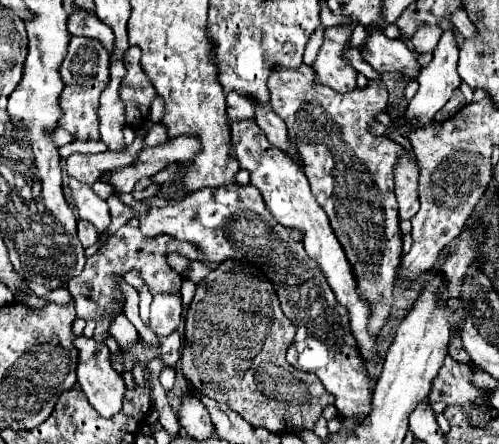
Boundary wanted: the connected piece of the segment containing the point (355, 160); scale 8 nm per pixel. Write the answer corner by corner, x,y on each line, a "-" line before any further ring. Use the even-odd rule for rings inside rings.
302,64
296,70
274,68
268,78
270,106
286,122
290,144
304,162
304,174
312,194
330,218
330,226
342,244
356,278
356,290
370,306
368,332
380,336
392,314
392,284
402,258
402,234
398,228
398,204
394,200
394,166
404,152
388,138
370,136
368,124
388,106
384,82
368,82
368,88
346,94
314,82
314,70
-
328,116
336,124
328,124

